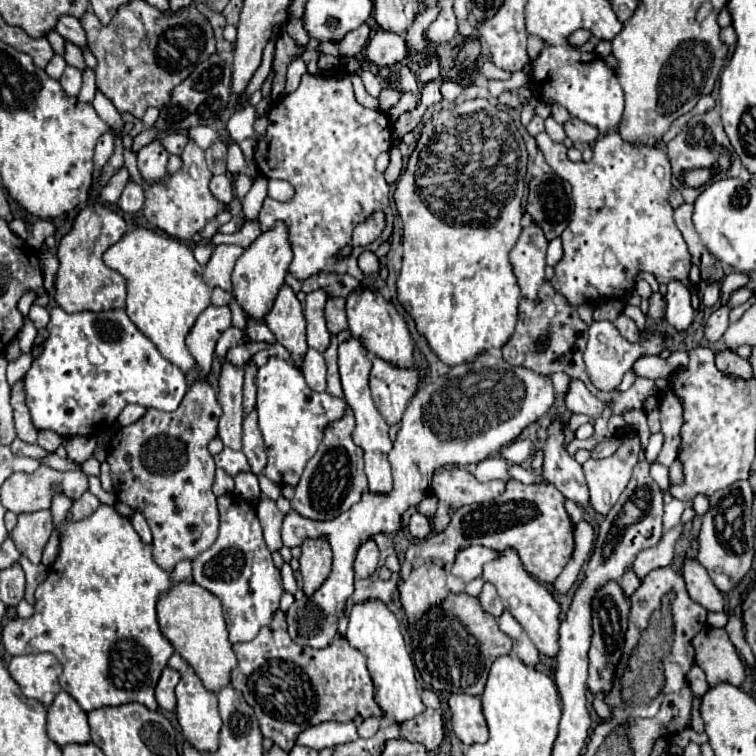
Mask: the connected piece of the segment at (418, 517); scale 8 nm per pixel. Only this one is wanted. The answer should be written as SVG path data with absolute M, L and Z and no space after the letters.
M412 514L408 524L408 530L414 538L422 540L432 532L432 522L424 514Z

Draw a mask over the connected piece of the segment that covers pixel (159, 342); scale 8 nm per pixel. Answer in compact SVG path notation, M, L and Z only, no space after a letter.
M136 228L124 234L106 254L104 264L124 276L128 298L126 312L130 320L146 334L160 354L176 364L184 374L196 368L196 360L186 346L186 336L192 330L198 314L210 306L212 290L202 278L202 266L196 262L192 250L166 234Z

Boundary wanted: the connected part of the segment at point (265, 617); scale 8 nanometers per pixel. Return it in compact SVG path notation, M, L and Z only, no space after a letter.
M226 494L218 498L218 512L218 538L208 550L204 550L202 554L198 554L198 558L192 560L192 580L222 602L230 642L250 642L260 632L260 628L272 622L284 588L280 574L272 564L272 554L262 538L256 508L238 494Z

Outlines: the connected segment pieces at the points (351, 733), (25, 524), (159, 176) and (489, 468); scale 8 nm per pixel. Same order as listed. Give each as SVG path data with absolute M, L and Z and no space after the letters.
M322 722L304 730L298 736L298 745L321 750L325 747L335 747L340 744L352 742L358 738L354 722Z
M40 510L32 514L20 514L10 538L18 546L20 554L30 562L40 564L42 550L52 536L52 514L50 510Z
M158 140L144 146L138 152L138 170L140 170L144 184L148 184L148 186L168 178L166 164L168 164L168 152L164 150L164 146Z
M492 456L492 458L486 458L482 462L476 464L474 468L474 476L480 480L480 482L488 482L488 480L504 480L504 482L510 482L510 476L508 476L508 468L510 464L504 460L504 458L498 458L498 456Z

